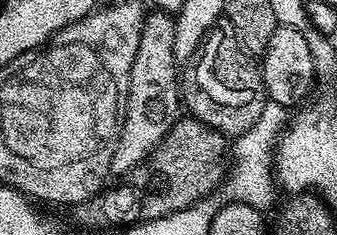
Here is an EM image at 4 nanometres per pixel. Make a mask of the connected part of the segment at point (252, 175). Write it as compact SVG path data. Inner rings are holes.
M267 101L260 113L260 121L256 121L256 125L248 129L248 133L237 136L233 140L232 150L228 155L228 170L220 187L220 191L227 195L225 198L229 202L247 203L252 207L266 209L266 206L273 201L274 191L276 192L274 148L278 136L285 131L287 122L288 108Z

